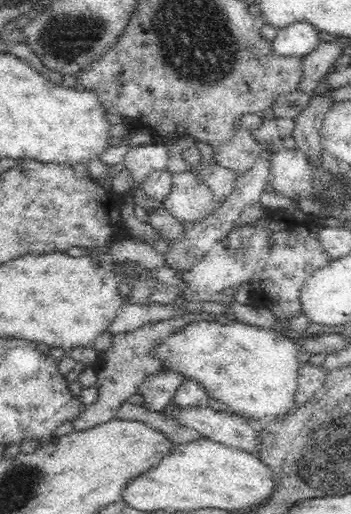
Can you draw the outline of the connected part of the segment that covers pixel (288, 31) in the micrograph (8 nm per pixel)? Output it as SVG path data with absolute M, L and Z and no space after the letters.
M298 21L281 28L277 36L271 40L271 45L274 52L280 56L305 57L318 46L319 42L316 27Z

